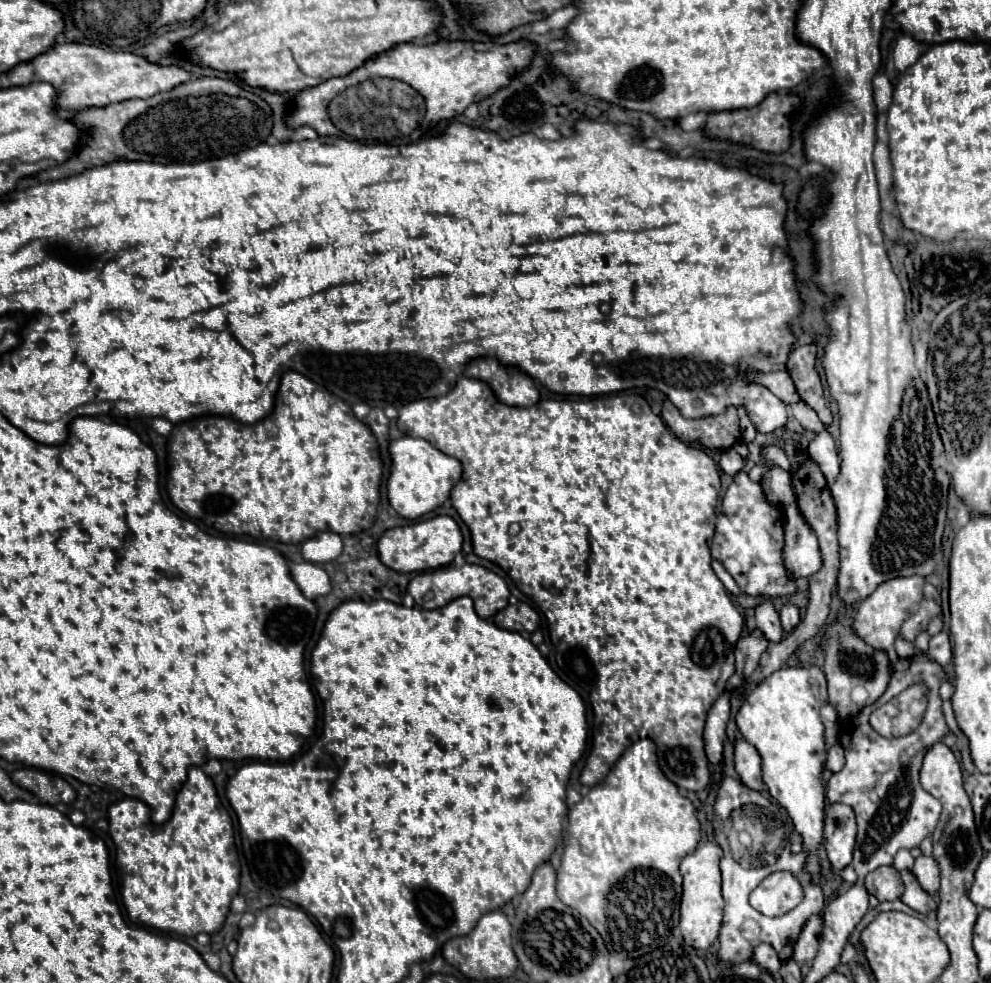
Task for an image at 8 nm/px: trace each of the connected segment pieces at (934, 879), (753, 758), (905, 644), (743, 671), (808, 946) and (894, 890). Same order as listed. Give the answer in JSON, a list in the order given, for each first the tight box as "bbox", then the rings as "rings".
[{"bbox":[912,855,940,895],"rings":[[[920,855],[916,859],[916,865],[914,865],[912,873],[916,875],[916,879],[918,879],[918,883],[922,885],[924,891],[928,891],[930,895],[934,895],[938,891],[938,887],[940,887],[940,869],[938,869],[938,865],[932,857]]]},{"bbox":[734,739,764,791],"rings":[[[738,739],[734,745],[734,763],[736,763],[738,777],[746,787],[750,787],[754,791],[764,789],[762,771],[760,771],[760,755],[758,755],[756,747],[752,747],[744,739]]]},{"bbox":[895,637,915,658],"rings":[[[898,637],[895,641],[895,650],[900,658],[910,658],[915,654],[914,643]]]},{"bbox":[734,629,768,679],"rings":[[[756,629],[754,633],[750,633],[748,637],[740,637],[740,641],[736,643],[734,655],[736,655],[736,677],[744,679],[748,677],[760,661],[760,655],[766,651],[768,641],[764,639],[764,635]]]},{"bbox":[792,917,822,965],"rings":[[[810,917],[810,921],[806,921],[796,945],[794,945],[794,955],[792,959],[800,965],[806,963],[810,959],[816,957],[818,947],[820,947],[820,931],[822,931],[822,917]]]},{"bbox":[864,867,904,903],"rings":[[[878,867],[876,871],[868,873],[864,879],[864,887],[880,903],[896,901],[904,893],[904,883],[900,879],[900,873],[894,867]]]}]

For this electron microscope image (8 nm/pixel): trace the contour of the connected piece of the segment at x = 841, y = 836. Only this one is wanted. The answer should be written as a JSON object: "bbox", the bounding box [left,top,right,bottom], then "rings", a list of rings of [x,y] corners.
{"bbox":[824,803,856,871],"rings":[[[832,803],[826,807],[824,841],[834,871],[842,871],[852,863],[852,851],[856,843],[856,819],[854,811],[848,805]]]}

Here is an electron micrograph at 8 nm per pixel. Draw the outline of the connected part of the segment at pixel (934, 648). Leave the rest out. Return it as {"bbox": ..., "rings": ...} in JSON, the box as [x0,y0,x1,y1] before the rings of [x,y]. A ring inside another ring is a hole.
{"bbox":[928,631,952,665],"rings":[[[940,631],[938,635],[934,635],[930,639],[930,647],[928,647],[928,655],[940,663],[940,665],[948,665],[950,659],[952,659],[952,647],[950,647],[950,639],[948,639],[948,633]]]}

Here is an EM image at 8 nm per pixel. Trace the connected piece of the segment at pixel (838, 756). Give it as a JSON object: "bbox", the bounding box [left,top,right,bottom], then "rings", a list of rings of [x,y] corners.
{"bbox":[826,743,844,773],"rings":[[[836,743],[836,745],[828,751],[826,767],[828,767],[832,773],[836,773],[836,771],[842,769],[842,765],[844,765],[844,749],[842,749],[840,743]]]}

